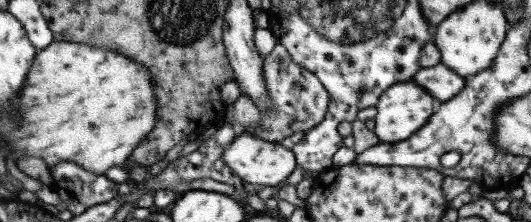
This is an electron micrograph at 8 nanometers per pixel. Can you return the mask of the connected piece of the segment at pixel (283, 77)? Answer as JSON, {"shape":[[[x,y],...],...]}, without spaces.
{"shape":[[[278,44],[263,57],[262,63],[261,76],[271,106],[267,110],[258,109],[259,126],[257,128],[238,126],[237,133],[250,133],[264,141],[279,142],[296,131],[305,132],[323,120],[329,105],[329,95],[313,73],[294,63],[288,52]]]}

